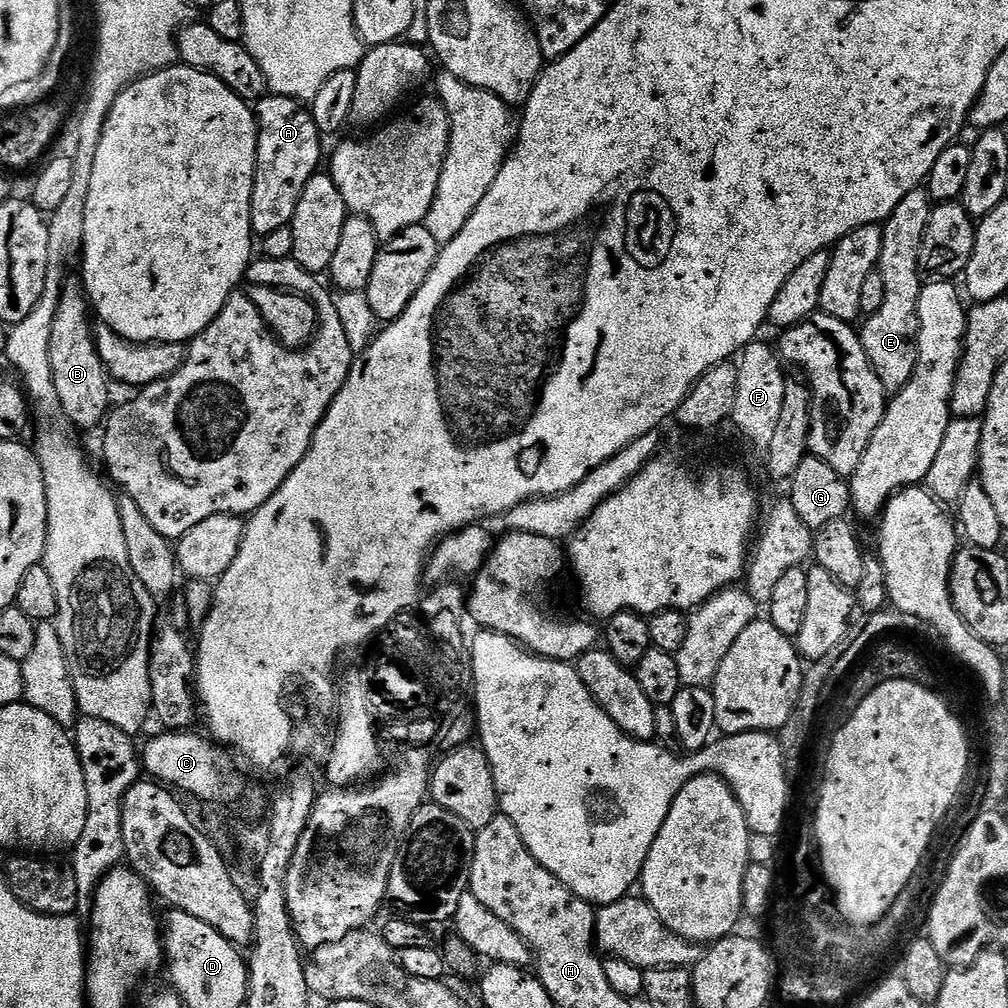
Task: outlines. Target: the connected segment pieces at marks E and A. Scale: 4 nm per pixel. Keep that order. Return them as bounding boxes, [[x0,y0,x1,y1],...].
[[859,190,933,394],[250,94,322,238]]

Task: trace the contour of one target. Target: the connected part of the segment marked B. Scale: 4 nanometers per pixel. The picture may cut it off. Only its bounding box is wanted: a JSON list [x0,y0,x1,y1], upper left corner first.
[46,278,110,429]

